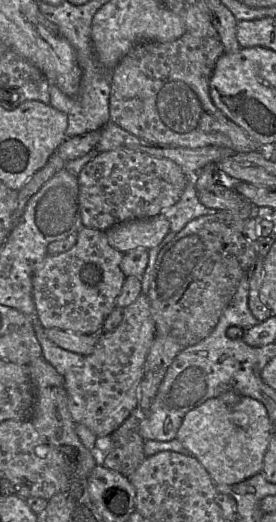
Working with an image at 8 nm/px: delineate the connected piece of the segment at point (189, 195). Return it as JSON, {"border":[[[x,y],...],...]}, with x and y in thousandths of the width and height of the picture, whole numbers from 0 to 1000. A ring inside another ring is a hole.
{"border":[[[703,343],[685,347],[652,381],[620,397],[587,402],[580,412],[616,427],[616,443],[641,446],[692,421],[736,412],[790,406],[790,402],[743,397],[714,375]]]}

